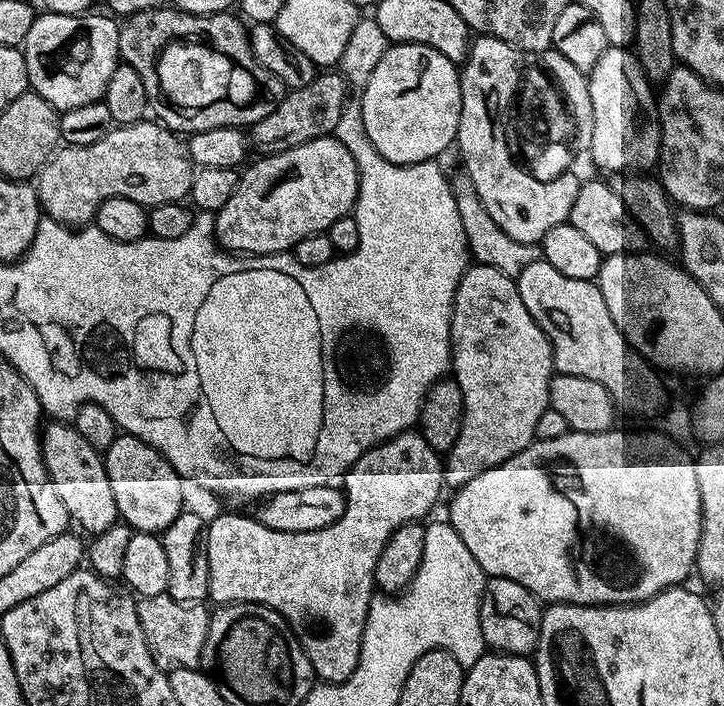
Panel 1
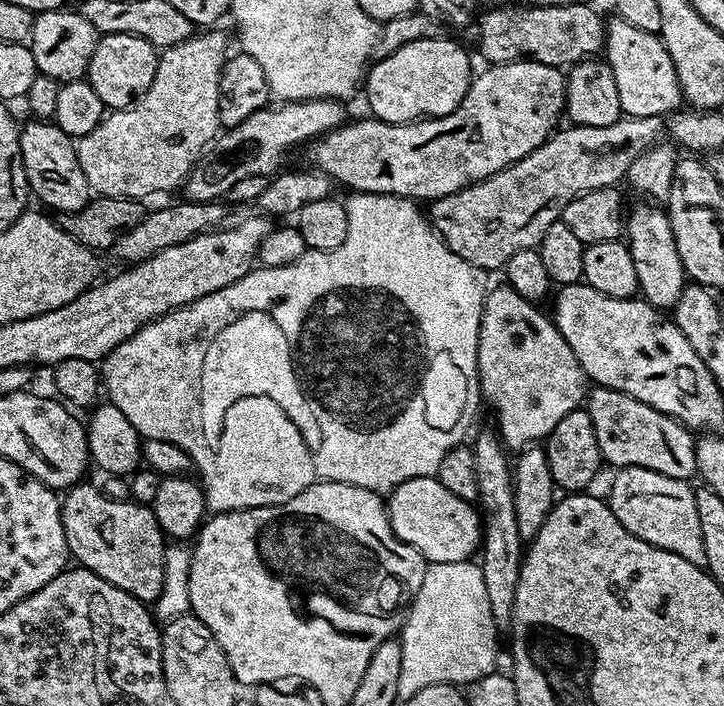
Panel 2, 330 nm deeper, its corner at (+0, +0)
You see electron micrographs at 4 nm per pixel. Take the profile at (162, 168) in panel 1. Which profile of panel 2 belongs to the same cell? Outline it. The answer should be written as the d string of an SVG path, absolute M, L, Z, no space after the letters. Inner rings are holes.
M220 30L201 31L204 32L201 36L200 33L194 34L189 40L182 42L178 46L163 49L158 56L154 82L150 86L150 90L140 97L138 103L130 108L109 111L100 124L94 126L94 130L90 130L90 134L81 136L75 141L78 166L82 166L82 174L86 174L86 182L92 187L93 193L102 196L145 198L144 196L152 196L155 192L168 192L171 188L179 189L184 181L187 180L189 174L192 173L192 167L196 165L196 161L204 155L209 145L217 139L218 133L222 128L220 123L220 79L224 69L224 61L226 59L224 51L228 48L228 40L222 33L216 31Z

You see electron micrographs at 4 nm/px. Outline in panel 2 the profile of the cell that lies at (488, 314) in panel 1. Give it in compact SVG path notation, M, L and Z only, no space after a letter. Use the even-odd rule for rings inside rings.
M510 286L504 288L489 287L488 296L484 299L484 309L482 310L482 322L480 323L480 333L478 334L478 362L476 363L475 375L478 377L478 392L484 395L484 400L490 407L496 411L496 424L501 440L504 441L505 449L523 450L529 446L535 445L537 442L543 441L549 434L550 430L554 430L554 426L558 426L558 422L562 422L562 418L566 418L566 414L570 414L570 410L581 407L586 400L586 377L582 366L575 357L574 351L566 342L566 338L562 336L554 325L553 321L543 316L539 312L537 305L531 300L522 298L522 294L518 294Z

